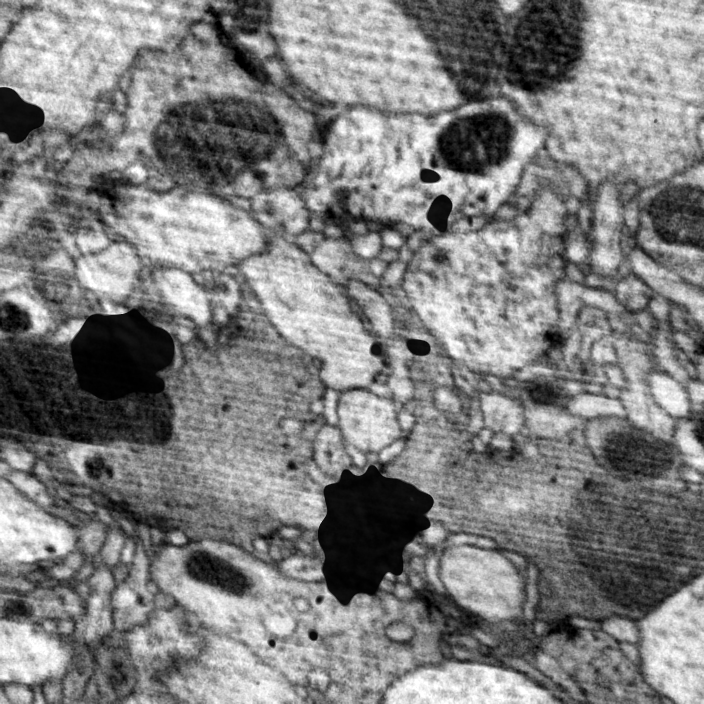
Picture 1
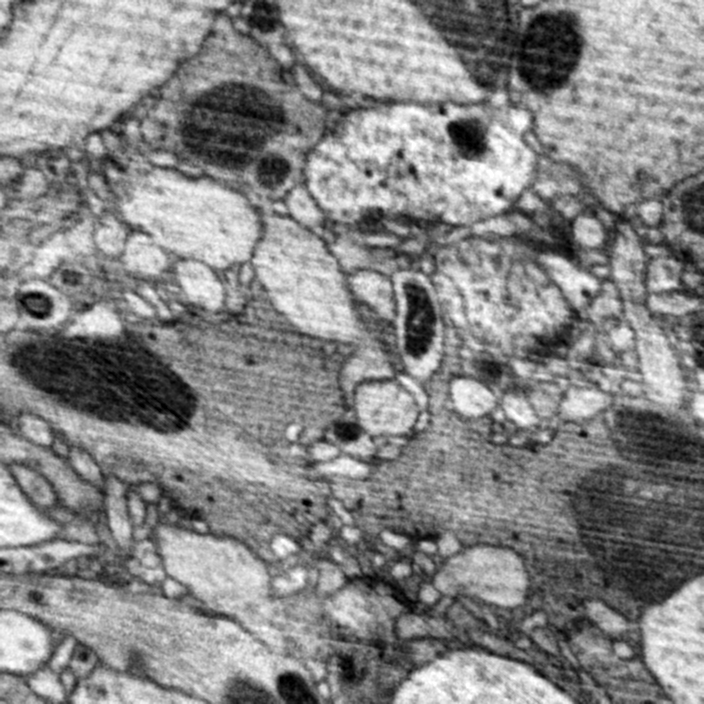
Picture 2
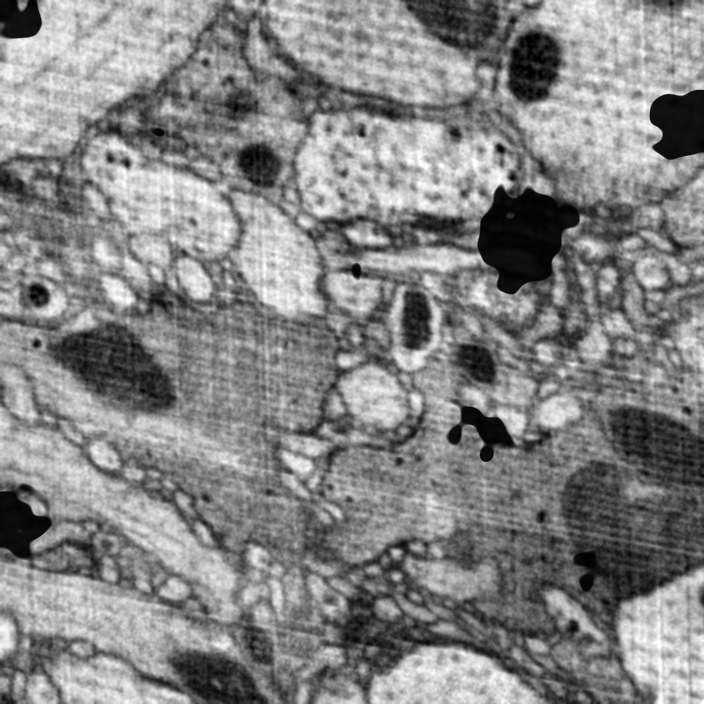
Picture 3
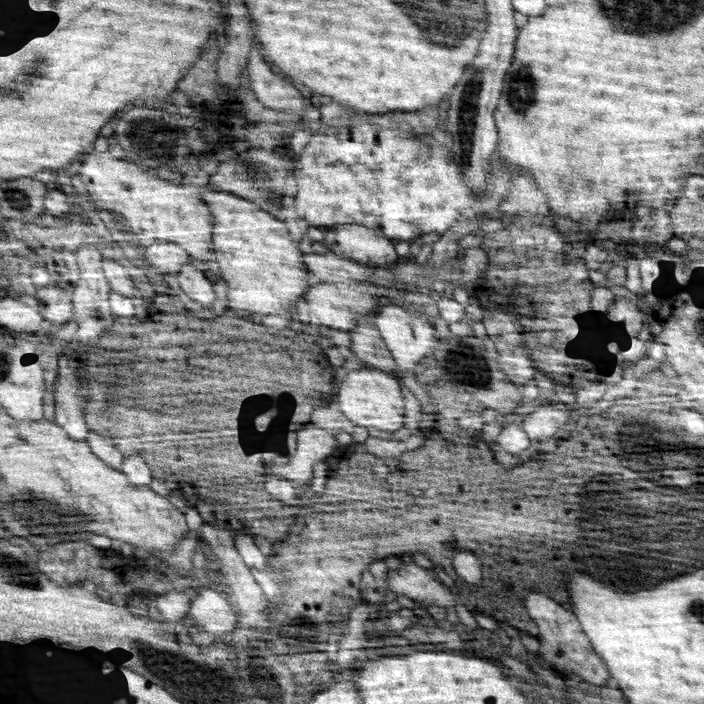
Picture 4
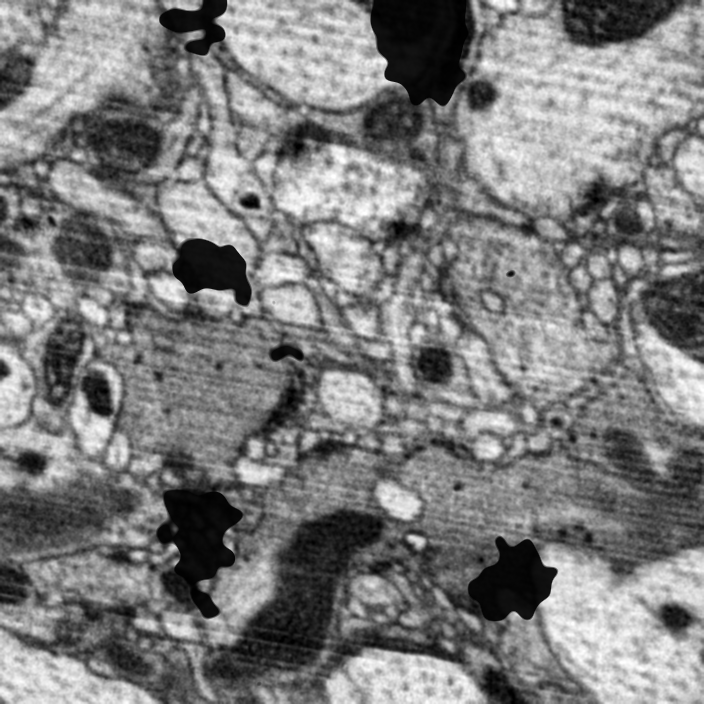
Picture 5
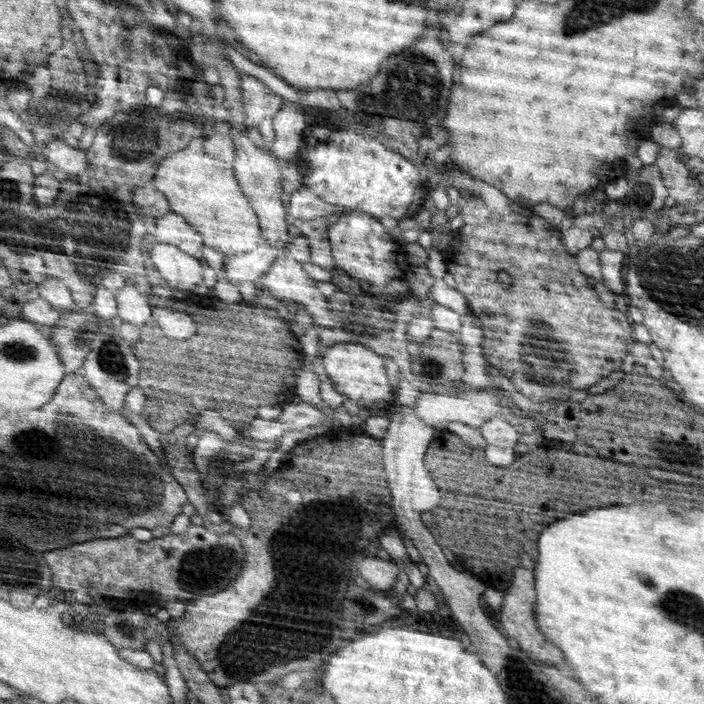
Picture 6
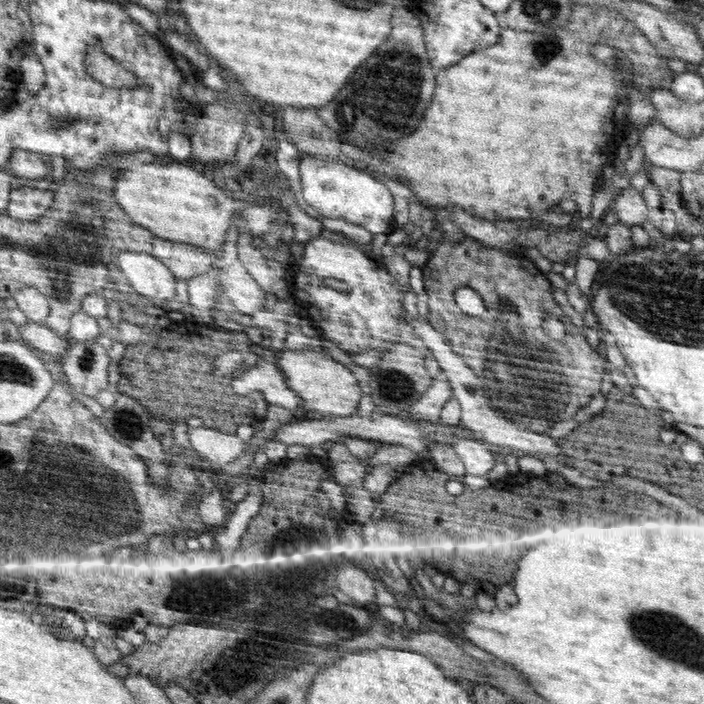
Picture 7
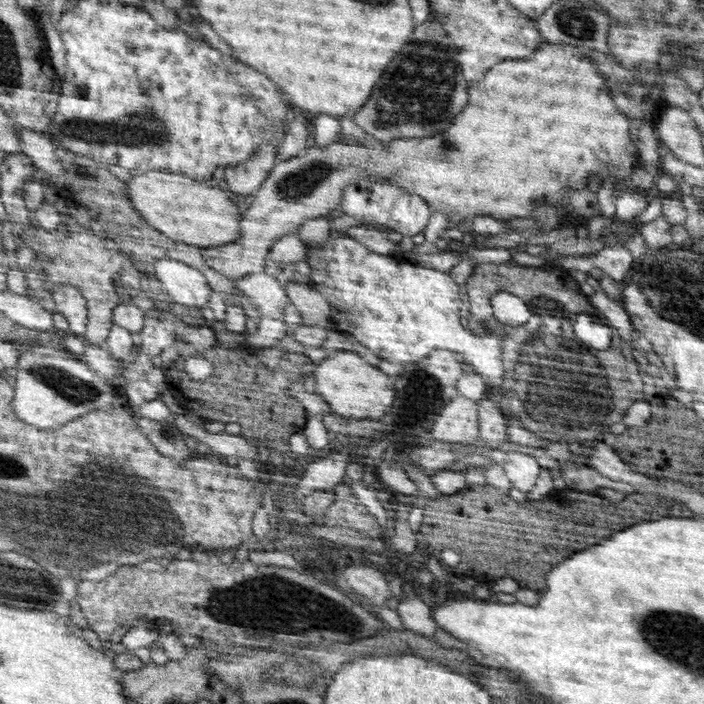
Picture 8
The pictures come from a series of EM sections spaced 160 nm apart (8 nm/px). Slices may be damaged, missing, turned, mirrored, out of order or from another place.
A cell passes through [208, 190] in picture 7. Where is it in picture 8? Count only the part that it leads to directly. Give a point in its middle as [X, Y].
[184, 209]

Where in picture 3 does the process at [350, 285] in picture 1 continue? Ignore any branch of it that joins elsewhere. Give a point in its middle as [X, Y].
[359, 294]

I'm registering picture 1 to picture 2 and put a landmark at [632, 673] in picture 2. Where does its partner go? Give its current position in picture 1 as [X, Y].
[612, 680]

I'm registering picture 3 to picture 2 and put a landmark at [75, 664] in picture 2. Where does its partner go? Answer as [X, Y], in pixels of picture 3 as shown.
[67, 657]

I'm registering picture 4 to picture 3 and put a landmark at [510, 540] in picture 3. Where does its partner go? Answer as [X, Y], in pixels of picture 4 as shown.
[515, 550]

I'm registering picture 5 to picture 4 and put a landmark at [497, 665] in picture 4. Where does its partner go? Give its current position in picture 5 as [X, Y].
[480, 664]

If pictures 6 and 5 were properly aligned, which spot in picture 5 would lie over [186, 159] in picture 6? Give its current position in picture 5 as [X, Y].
[172, 177]

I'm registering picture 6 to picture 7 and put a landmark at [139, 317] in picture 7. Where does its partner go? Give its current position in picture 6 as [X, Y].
[160, 299]

